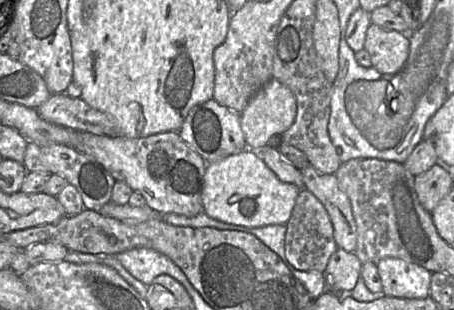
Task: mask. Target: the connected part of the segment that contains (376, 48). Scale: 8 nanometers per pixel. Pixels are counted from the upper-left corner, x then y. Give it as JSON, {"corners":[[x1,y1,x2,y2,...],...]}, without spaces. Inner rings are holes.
{"corners":[[371,23,364,48,370,54,373,67,383,74,393,74,405,64,410,49,409,34,386,30]]}

